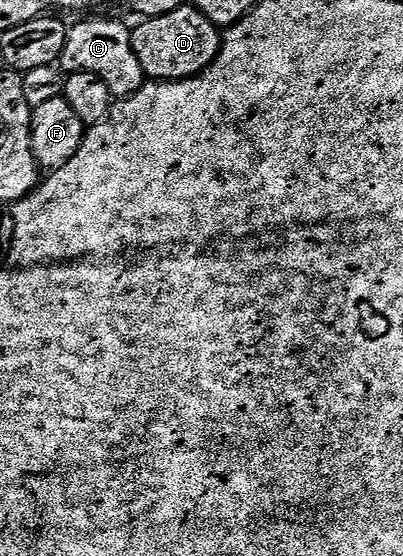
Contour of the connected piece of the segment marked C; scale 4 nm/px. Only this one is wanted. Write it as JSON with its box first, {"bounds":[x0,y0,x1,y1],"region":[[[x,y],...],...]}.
{"bounds":[58,17,146,99],"region":[[[92,17],[89,21],[78,22],[77,25],[69,24],[66,47],[62,47],[62,55],[58,65],[65,74],[89,73],[90,75],[98,75],[98,79],[102,79],[102,83],[106,83],[106,87],[110,87],[112,96],[116,99],[132,97],[146,83],[142,63],[138,63],[138,55],[134,55],[132,29],[129,26],[124,26],[120,21],[111,21],[108,17]]]}

